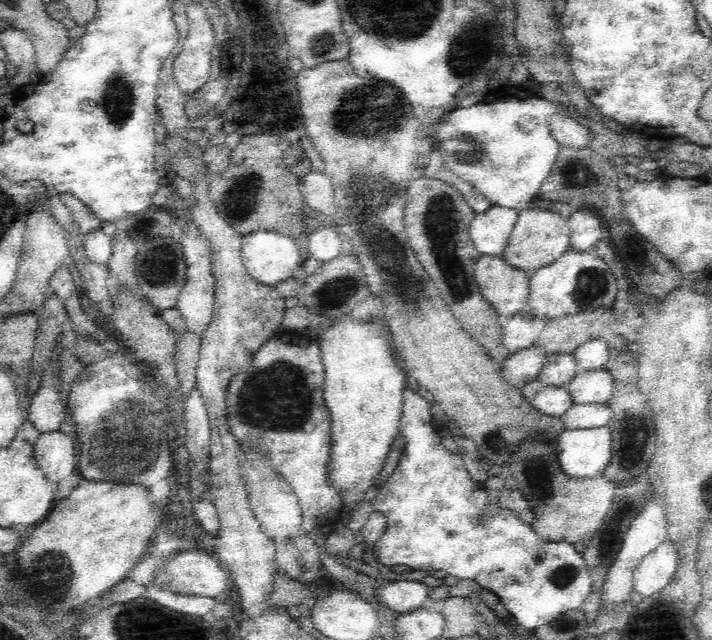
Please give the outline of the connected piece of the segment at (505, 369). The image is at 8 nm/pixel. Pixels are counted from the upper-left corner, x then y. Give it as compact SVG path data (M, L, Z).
M532 345L504 358L501 371L508 383L522 389L527 383L538 379L546 360L546 354Z

